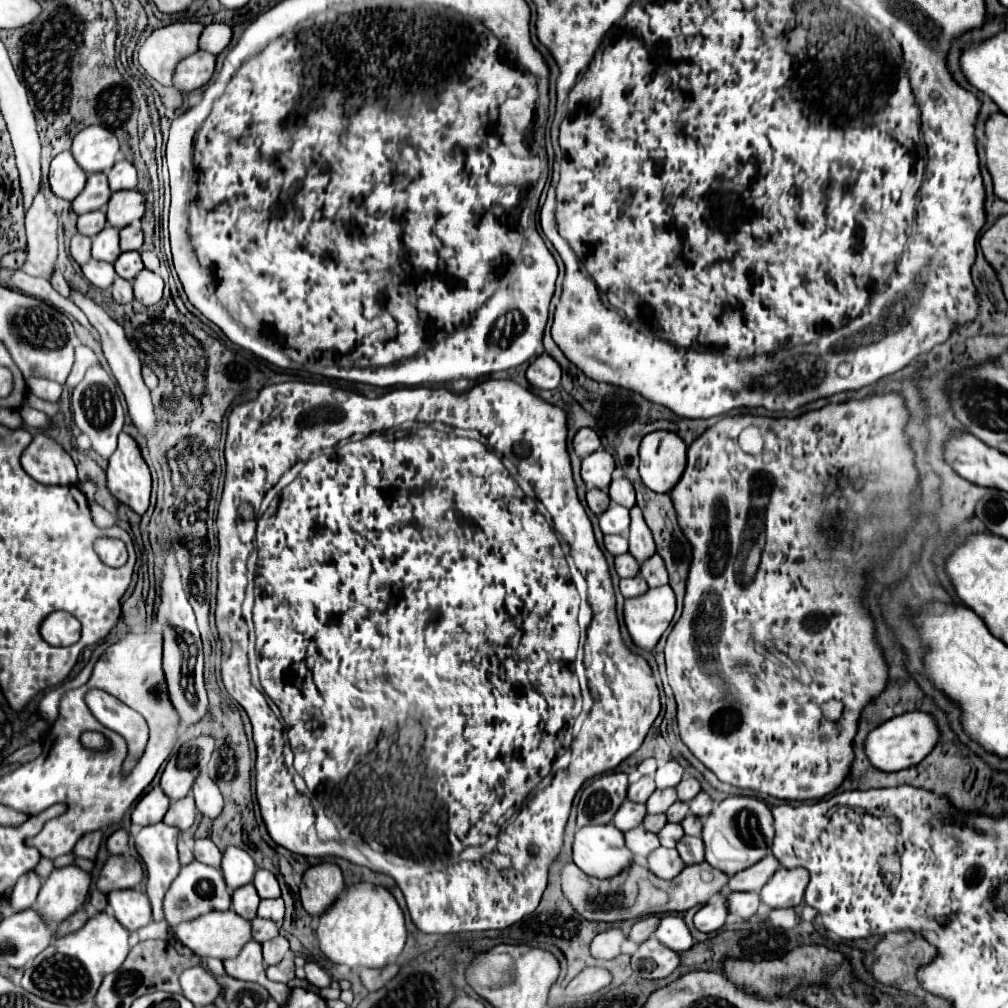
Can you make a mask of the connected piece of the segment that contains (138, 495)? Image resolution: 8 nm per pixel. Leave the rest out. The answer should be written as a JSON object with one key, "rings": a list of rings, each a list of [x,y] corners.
{"rings":[[[127,433],[119,435],[119,445],[109,457],[107,489],[137,515],[143,515],[150,505],[151,473],[137,441]]]}

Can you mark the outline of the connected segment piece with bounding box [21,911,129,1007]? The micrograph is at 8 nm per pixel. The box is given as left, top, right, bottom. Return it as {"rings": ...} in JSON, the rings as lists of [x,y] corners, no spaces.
{"rings":[[[107,911],[91,917],[79,931],[55,939],[23,971],[21,987],[29,993],[75,1007],[93,1001],[105,975],[117,971],[129,953],[129,931]]]}

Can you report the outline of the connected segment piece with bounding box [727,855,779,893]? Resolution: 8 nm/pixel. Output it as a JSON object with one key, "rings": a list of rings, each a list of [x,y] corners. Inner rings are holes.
{"rings":[[[767,855],[767,859],[759,861],[755,867],[749,867],[747,871],[739,871],[729,881],[729,891],[755,891],[759,893],[761,887],[771,879],[771,875],[779,869],[779,861],[773,855]]]}

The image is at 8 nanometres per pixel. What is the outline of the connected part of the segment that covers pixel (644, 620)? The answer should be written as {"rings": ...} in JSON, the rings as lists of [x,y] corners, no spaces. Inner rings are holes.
{"rings":[[[669,585],[625,601],[625,625],[641,649],[653,649],[675,615],[675,593]]]}

